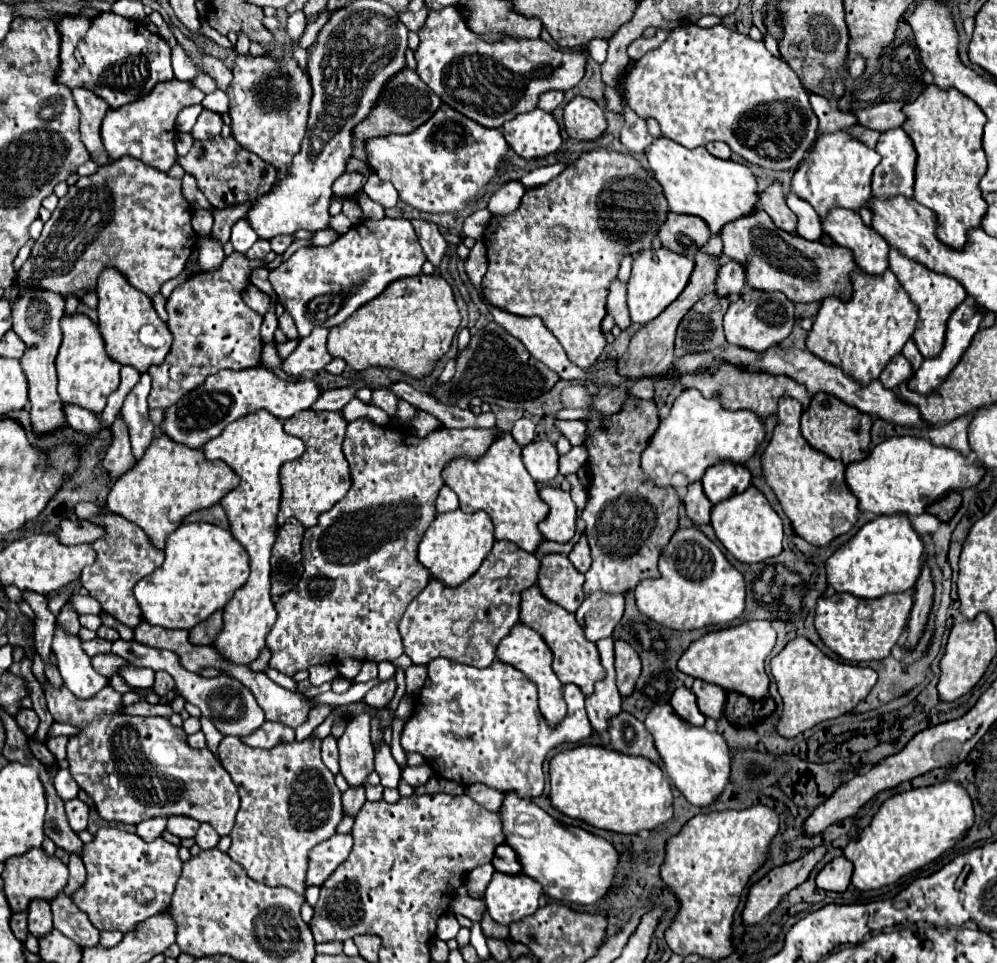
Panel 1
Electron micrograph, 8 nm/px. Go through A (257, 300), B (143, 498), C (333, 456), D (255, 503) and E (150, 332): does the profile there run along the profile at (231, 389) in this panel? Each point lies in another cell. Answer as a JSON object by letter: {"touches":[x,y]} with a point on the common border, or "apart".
{"A":"apart","B":{"touches":[178,442]},"C":{"touches":[296,412]},"D":{"touches":[242,416]},"E":"apart"}

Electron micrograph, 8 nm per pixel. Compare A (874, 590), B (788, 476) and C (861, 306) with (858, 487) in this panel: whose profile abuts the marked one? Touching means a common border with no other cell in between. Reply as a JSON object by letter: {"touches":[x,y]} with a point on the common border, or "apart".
{"A":{"touches":[892,513]},"B":{"touches":[850,490]},"C":"apart"}

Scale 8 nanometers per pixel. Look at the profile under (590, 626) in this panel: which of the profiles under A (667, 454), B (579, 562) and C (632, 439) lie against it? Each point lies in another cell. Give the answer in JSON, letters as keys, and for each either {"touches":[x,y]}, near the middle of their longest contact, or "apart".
{"A":"apart","B":"apart","C":{"touches":[605,592]}}

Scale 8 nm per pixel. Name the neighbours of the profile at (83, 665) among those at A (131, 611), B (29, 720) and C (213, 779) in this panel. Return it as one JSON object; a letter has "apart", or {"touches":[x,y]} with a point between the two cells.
{"A":"apart","B":"apart","C":{"touches":[80,696]}}

